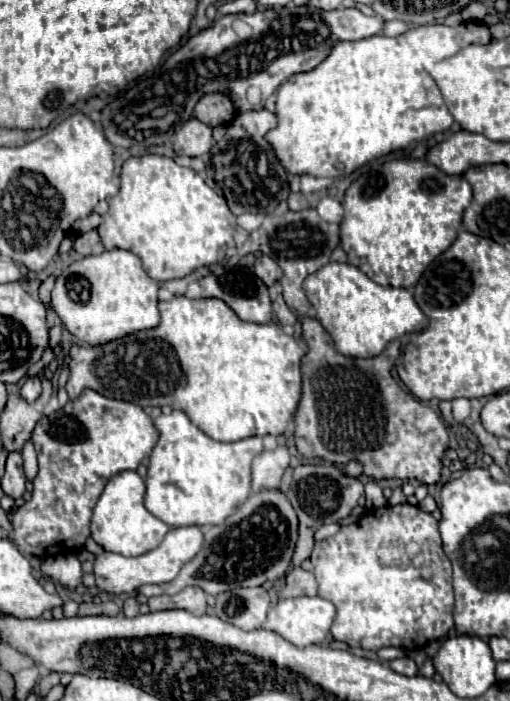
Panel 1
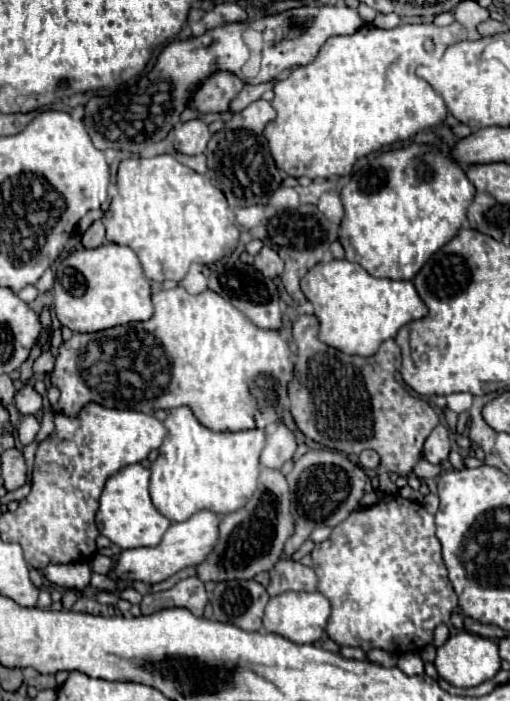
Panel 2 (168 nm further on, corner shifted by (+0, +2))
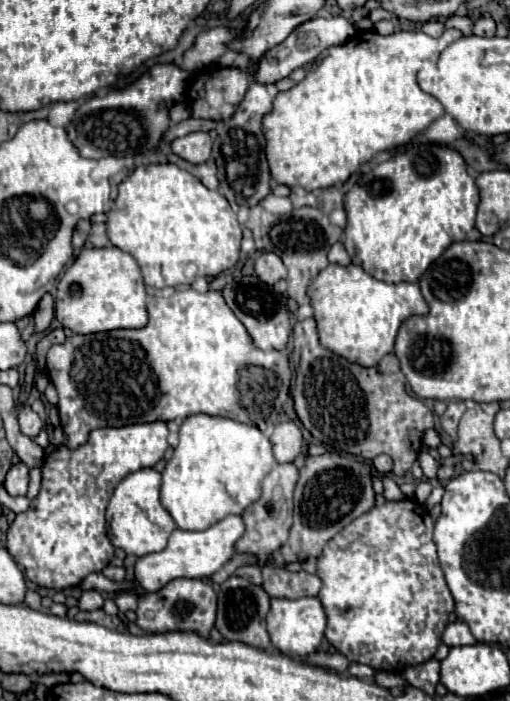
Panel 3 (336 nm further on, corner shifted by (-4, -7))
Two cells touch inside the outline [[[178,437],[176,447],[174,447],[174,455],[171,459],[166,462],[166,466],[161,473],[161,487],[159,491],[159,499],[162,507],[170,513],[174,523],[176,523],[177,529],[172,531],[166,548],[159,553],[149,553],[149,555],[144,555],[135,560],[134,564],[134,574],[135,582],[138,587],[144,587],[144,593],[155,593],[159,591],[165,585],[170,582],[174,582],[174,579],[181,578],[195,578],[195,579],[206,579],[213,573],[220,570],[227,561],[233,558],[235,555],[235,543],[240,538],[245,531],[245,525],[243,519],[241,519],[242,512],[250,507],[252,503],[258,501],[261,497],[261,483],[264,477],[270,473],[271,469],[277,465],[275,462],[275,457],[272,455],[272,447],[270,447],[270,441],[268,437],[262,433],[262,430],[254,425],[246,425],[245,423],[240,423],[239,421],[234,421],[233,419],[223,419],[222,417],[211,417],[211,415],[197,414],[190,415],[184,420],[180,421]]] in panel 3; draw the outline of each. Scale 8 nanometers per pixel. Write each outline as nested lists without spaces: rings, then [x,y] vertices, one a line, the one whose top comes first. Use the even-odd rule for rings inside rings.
[[[190,415],[180,421],[174,455],[161,473],[159,499],[177,528],[205,531],[227,515],[242,512],[261,497],[261,483],[277,465],[268,437],[254,425],[233,419]]]
[[[227,515],[205,531],[187,531],[174,529],[166,548],[159,553],[149,553],[135,560],[134,574],[138,587],[144,587],[144,593],[155,593],[174,579],[206,579],[220,570],[235,555],[235,543],[244,534],[245,525],[241,516]]]

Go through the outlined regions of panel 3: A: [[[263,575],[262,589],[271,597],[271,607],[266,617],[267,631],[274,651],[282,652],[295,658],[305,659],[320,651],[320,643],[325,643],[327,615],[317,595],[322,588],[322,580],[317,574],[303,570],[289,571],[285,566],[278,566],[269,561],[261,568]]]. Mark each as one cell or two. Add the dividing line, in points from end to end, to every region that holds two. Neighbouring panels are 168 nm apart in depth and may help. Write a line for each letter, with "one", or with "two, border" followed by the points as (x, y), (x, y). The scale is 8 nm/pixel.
A: two, border (316, 596), (293, 598), (271, 598)

